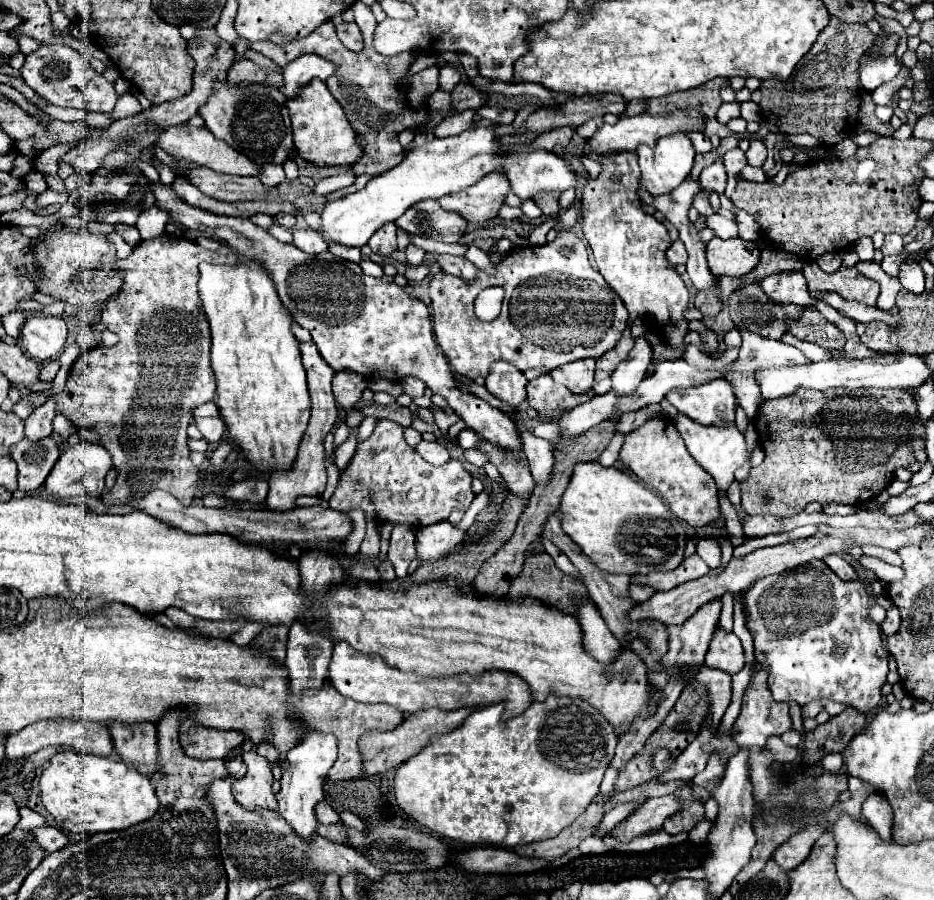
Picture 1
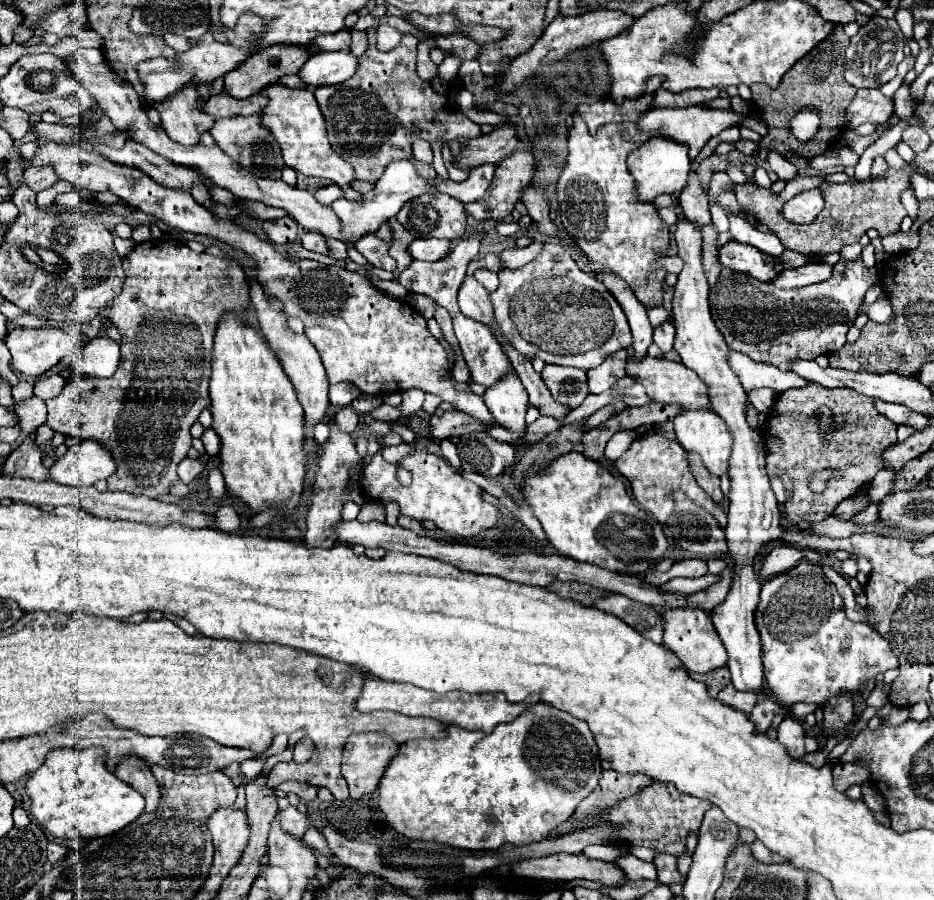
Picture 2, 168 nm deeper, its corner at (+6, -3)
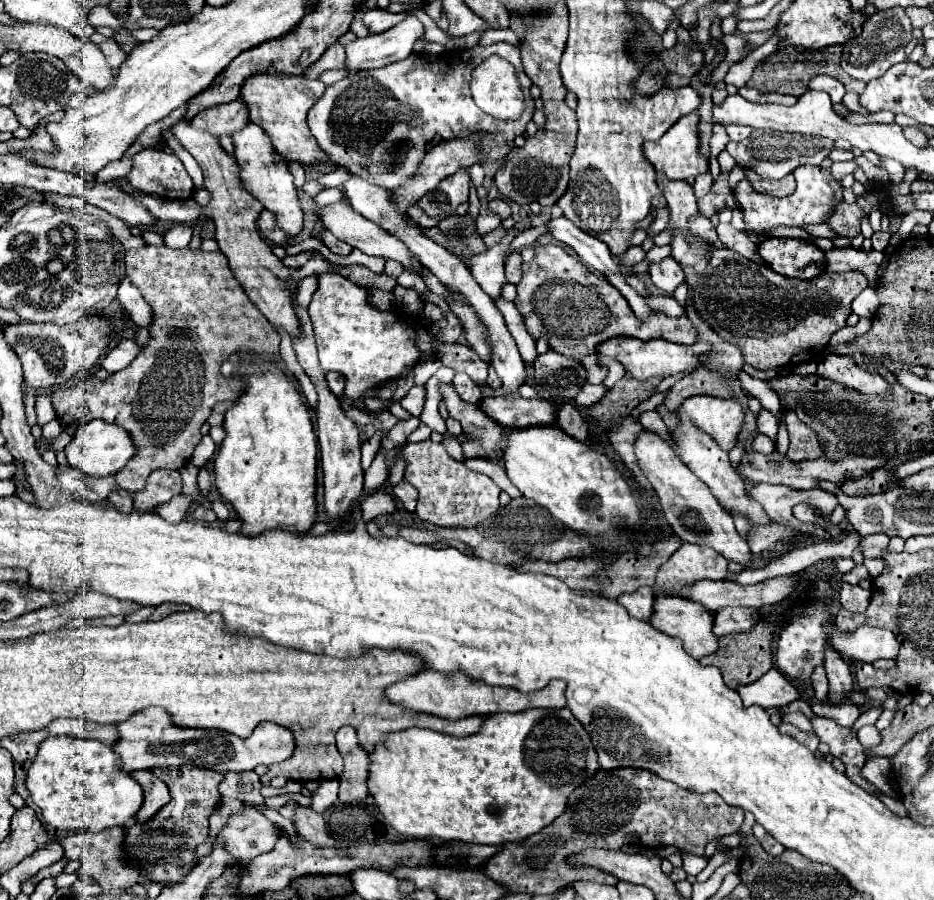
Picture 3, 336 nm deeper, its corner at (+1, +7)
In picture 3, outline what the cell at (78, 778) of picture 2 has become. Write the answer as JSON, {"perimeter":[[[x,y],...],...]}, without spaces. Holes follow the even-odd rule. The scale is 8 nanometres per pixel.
{"perimeter":[[[49,736],[39,746],[25,786],[41,808],[43,822],[57,830],[101,832],[109,826],[123,826],[143,804],[141,786],[121,770],[121,758],[111,746],[73,736]]]}

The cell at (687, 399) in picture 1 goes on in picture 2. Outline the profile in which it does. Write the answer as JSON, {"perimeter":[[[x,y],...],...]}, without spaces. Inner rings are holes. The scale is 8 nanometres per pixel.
{"perimeter":[[[646,356],[642,362],[632,362],[628,360],[626,364],[626,374],[632,376],[636,382],[644,384],[646,394],[660,404],[676,404],[682,410],[710,410],[710,396],[708,396],[708,386],[696,376],[696,372],[688,370],[680,362],[672,362],[666,358],[652,358]]]}

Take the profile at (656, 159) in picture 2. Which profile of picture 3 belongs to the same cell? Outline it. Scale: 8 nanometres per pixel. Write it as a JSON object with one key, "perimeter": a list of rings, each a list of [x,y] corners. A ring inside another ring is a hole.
{"perimeter":[[[697,112],[687,114],[681,120],[677,120],[657,142],[647,142],[643,146],[647,160],[655,166],[659,174],[665,174],[667,178],[673,180],[687,180],[689,176],[699,176],[709,172],[709,160],[699,154],[701,142],[699,142],[697,124],[699,124],[699,114]]]}

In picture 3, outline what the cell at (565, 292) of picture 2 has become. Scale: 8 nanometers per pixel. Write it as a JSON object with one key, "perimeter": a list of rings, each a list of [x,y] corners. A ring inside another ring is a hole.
{"perimeter":[[[555,244],[535,248],[535,260],[523,264],[523,280],[517,286],[517,294],[519,298],[515,306],[523,314],[529,334],[533,338],[547,336],[549,348],[569,358],[597,354],[595,346],[615,336],[633,336],[639,340],[663,338],[685,346],[697,342],[697,336],[693,336],[693,324],[685,320],[685,314],[669,318],[661,312],[653,312],[649,320],[637,320],[617,288]]]}

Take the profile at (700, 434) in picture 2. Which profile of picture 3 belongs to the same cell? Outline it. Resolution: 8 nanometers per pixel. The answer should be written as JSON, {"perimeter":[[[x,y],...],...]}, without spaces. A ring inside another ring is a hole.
{"perimeter":[[[691,396],[685,400],[683,408],[691,420],[703,432],[713,436],[725,452],[737,444],[737,432],[741,432],[741,408],[737,408],[737,400]]]}

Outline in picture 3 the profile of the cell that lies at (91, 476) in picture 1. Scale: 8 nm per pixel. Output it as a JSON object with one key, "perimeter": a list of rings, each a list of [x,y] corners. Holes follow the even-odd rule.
{"perimeter":[[[93,420],[91,424],[83,424],[79,432],[71,438],[71,442],[65,446],[67,462],[89,476],[111,476],[117,470],[121,470],[127,464],[127,460],[131,460],[135,454],[137,448],[133,444],[133,438],[125,432],[125,428],[117,428],[115,424],[103,420]]]}

